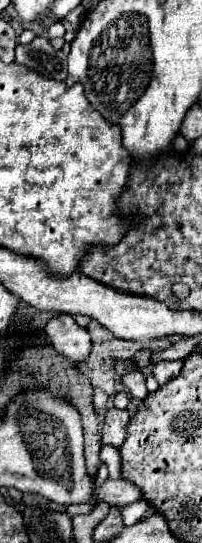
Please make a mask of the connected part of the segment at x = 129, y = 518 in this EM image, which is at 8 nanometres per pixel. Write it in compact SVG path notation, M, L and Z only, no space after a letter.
M135 501L135 503L131 503L131 505L117 507L117 509L119 509L125 525L135 525L135 523L141 519L141 515L149 509L149 505L147 505L147 501Z

